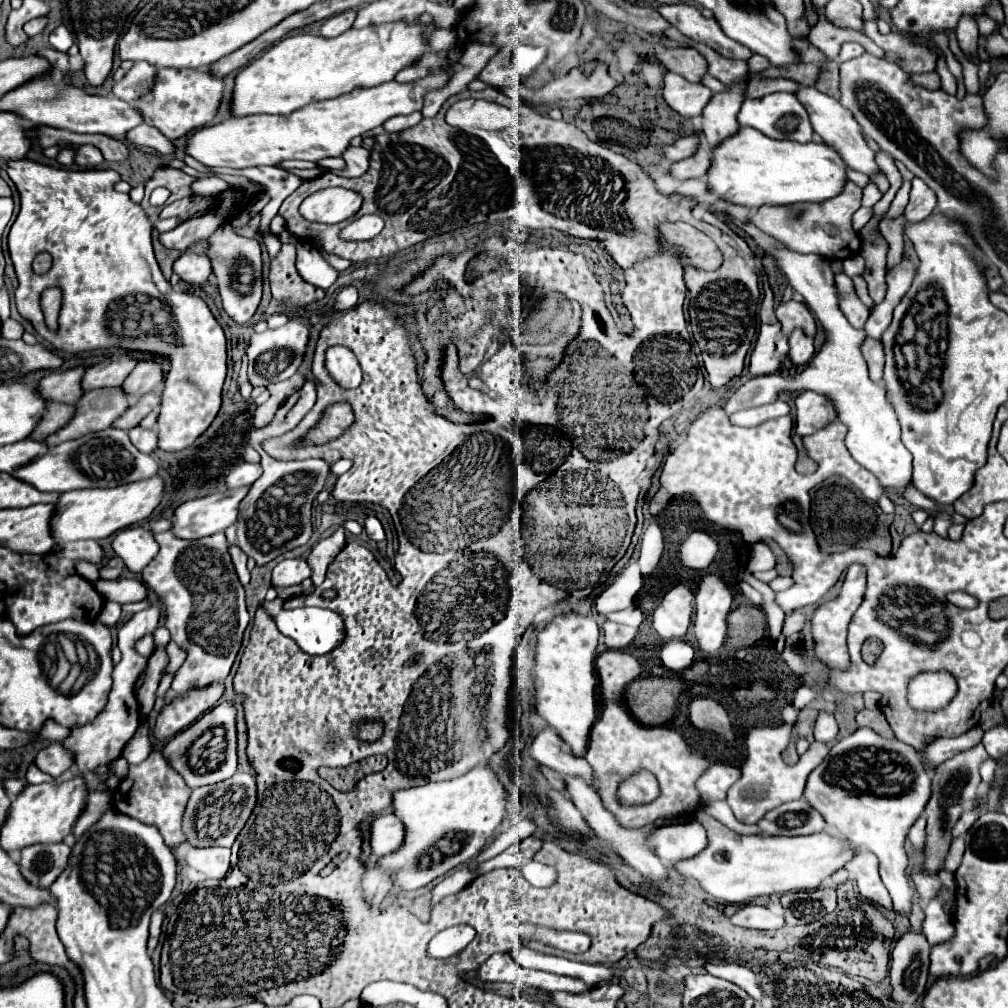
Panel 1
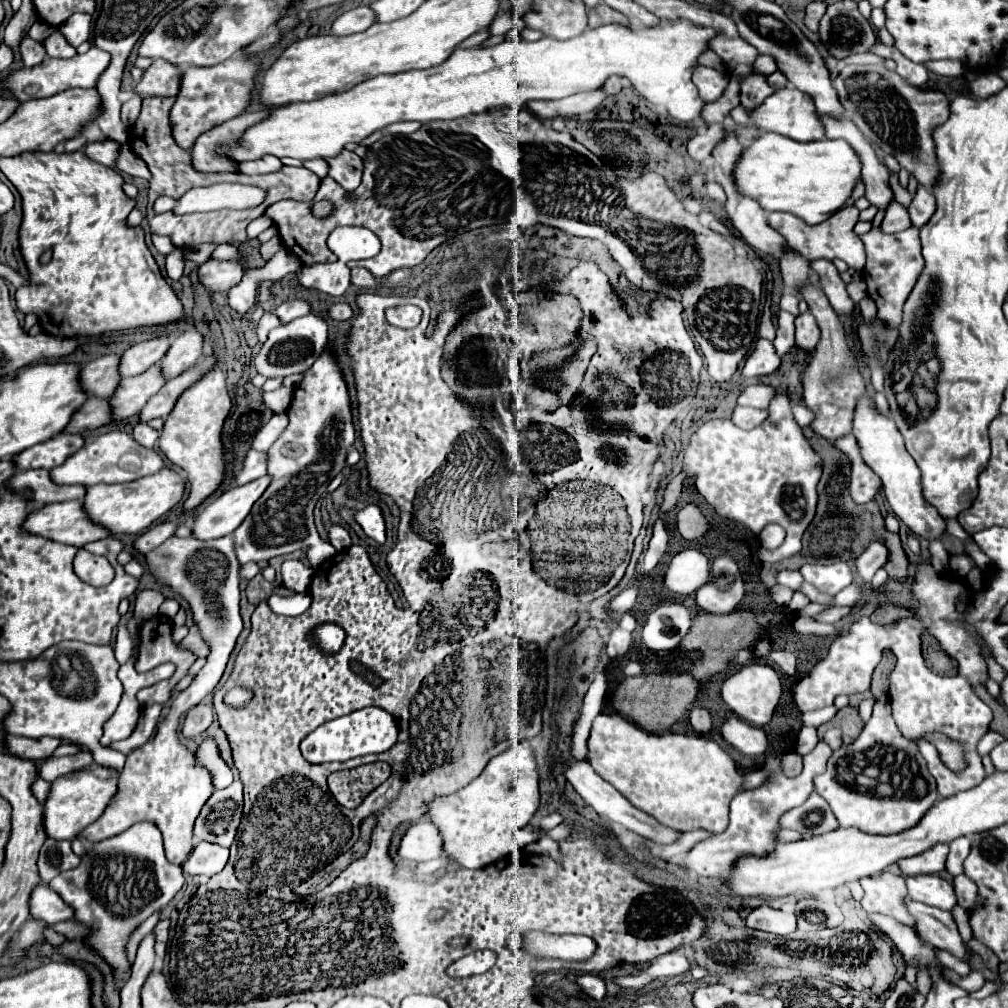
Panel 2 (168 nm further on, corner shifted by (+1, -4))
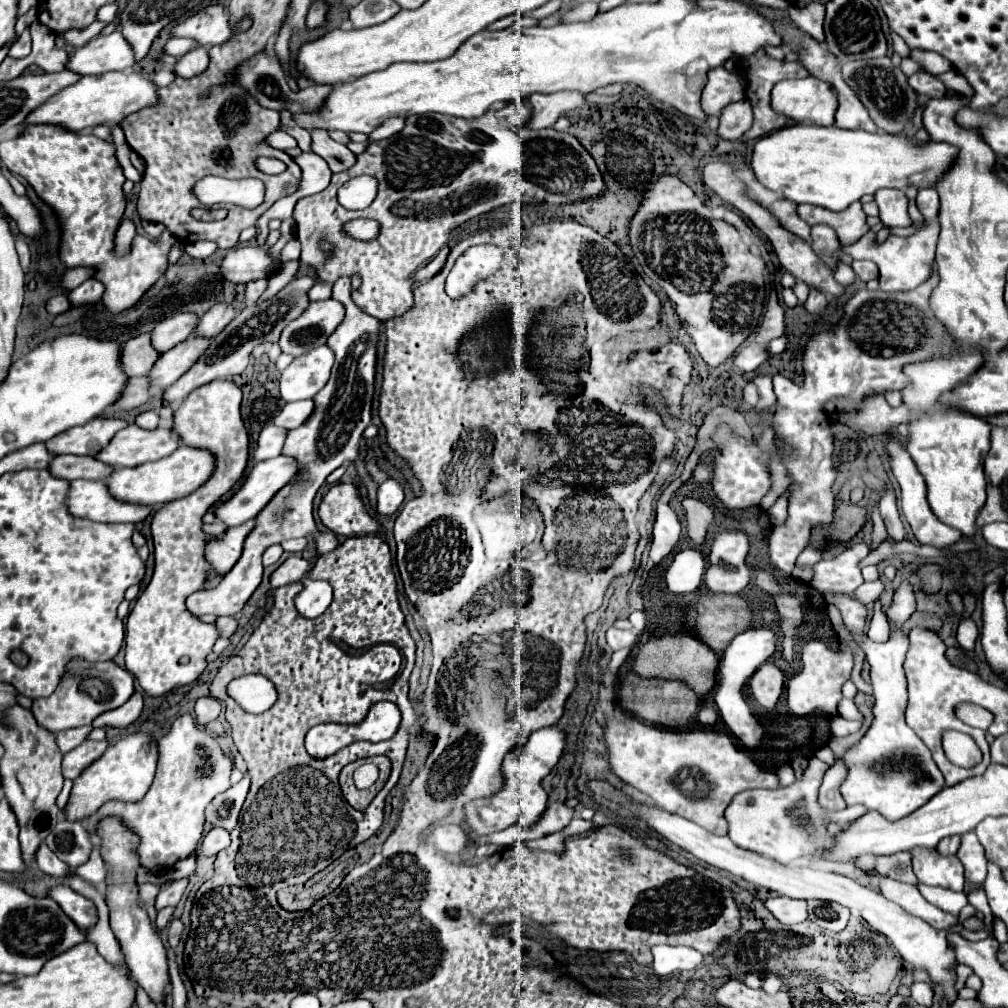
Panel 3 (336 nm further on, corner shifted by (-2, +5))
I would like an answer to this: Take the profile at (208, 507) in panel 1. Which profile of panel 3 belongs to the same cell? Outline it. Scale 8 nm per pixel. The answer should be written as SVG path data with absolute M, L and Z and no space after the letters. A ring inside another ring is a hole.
M276 456L270 460L258 462L256 466L252 466L248 476L240 484L240 488L228 500L222 500L214 506L214 516L226 526L238 526L246 520L252 520L268 504L268 498L272 498L272 494L276 494L276 490L280 490L280 486L284 486L284 482L292 480L294 474L296 474L296 460L294 458Z

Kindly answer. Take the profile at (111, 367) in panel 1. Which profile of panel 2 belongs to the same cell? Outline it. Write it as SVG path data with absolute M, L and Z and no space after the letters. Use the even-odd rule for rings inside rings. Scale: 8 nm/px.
M167 337L149 339L149 341L129 347L121 357L121 367L119 367L121 375L133 377L133 375L147 371L151 365L155 365L157 361L163 359L163 355L167 353L169 347L171 347L171 341Z

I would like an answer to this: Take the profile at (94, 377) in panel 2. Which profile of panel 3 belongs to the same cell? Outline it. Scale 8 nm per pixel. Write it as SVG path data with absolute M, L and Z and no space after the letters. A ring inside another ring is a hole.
M150 334L130 338L120 352L120 364L126 376L144 376L156 362L158 352L150 344Z

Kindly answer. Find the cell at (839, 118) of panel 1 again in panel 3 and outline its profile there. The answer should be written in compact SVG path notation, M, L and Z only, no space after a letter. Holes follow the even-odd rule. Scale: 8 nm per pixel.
M878 190L874 194L874 200L880 208L880 220L884 226L910 226L912 220L908 216L908 198L902 190Z

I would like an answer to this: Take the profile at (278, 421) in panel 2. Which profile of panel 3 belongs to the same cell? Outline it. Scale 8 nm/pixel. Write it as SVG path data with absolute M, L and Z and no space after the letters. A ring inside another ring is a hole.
M302 400L287 403L272 420L274 426L280 426L284 430L292 430L300 426L312 414L314 402Z

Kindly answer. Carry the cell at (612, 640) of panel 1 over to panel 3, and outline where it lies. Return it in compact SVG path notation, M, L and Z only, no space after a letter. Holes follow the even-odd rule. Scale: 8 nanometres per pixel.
M608 628L606 632L606 640L608 646L612 650L620 650L620 648L628 648L636 642L636 634L632 630L618 630L618 628Z

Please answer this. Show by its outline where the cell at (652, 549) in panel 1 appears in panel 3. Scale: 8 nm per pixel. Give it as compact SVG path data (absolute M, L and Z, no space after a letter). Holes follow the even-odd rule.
M658 504L656 508L656 522L652 530L652 542L650 542L650 558L658 564L664 556L668 556L674 548L674 544L680 538L680 520L674 514L674 510L668 504Z

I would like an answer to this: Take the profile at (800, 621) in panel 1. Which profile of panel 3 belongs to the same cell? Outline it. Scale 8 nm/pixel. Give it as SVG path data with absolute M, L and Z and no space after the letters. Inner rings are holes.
M879 579L874 582L864 582L860 588L854 590L854 598L862 604L872 604L882 594L882 590L884 590L884 586Z

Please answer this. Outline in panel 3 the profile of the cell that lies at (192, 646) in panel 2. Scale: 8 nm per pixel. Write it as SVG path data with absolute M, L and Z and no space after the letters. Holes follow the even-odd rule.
M220 616L220 618L216 618L214 624L216 624L218 630L220 630L220 638L230 638L232 632L236 630L236 624L238 624L238 622L236 622L232 616Z

